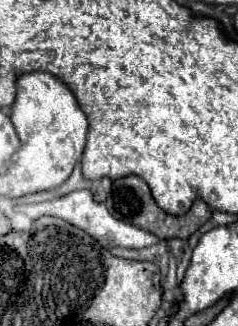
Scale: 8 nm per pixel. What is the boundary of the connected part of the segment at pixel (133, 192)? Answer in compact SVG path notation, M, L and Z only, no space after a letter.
M127 175L127 177L121 177L121 179L115 179L113 181L113 191L111 195L107 197L107 209L113 217L125 221L125 223L131 223L131 225L137 225L153 235L157 235L159 239L171 239L171 237L181 237L181 239L187 239L193 231L197 231L209 217L211 217L211 211L207 207L205 201L201 201L197 197L197 201L193 201L191 209L181 215L181 217L173 217L173 215L167 215L157 203L155 199L151 197L151 191L147 187L147 183L137 177L137 175Z

